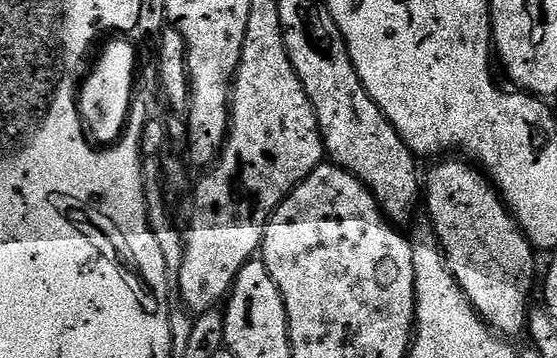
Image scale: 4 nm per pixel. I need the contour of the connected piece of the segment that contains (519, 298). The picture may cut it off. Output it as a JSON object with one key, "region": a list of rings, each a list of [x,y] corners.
{"region":[[[446,158],[435,164],[438,165],[431,170],[430,177],[424,180],[424,200],[426,196],[426,208],[430,211],[428,224],[438,238],[438,247],[446,258],[446,268],[454,276],[454,281],[462,287],[463,294],[478,317],[489,328],[503,338],[523,335],[526,332],[528,305],[531,303],[530,283],[534,280],[535,249],[526,241],[526,235],[510,215],[510,209],[494,185],[477,167],[458,158]]]}

